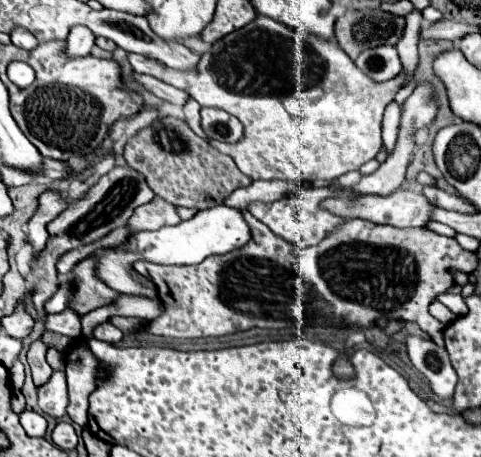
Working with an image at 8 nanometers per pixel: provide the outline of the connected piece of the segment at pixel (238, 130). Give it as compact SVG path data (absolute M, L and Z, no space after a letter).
M202 109L202 129L216 141L238 143L244 137L242 123L222 109Z

